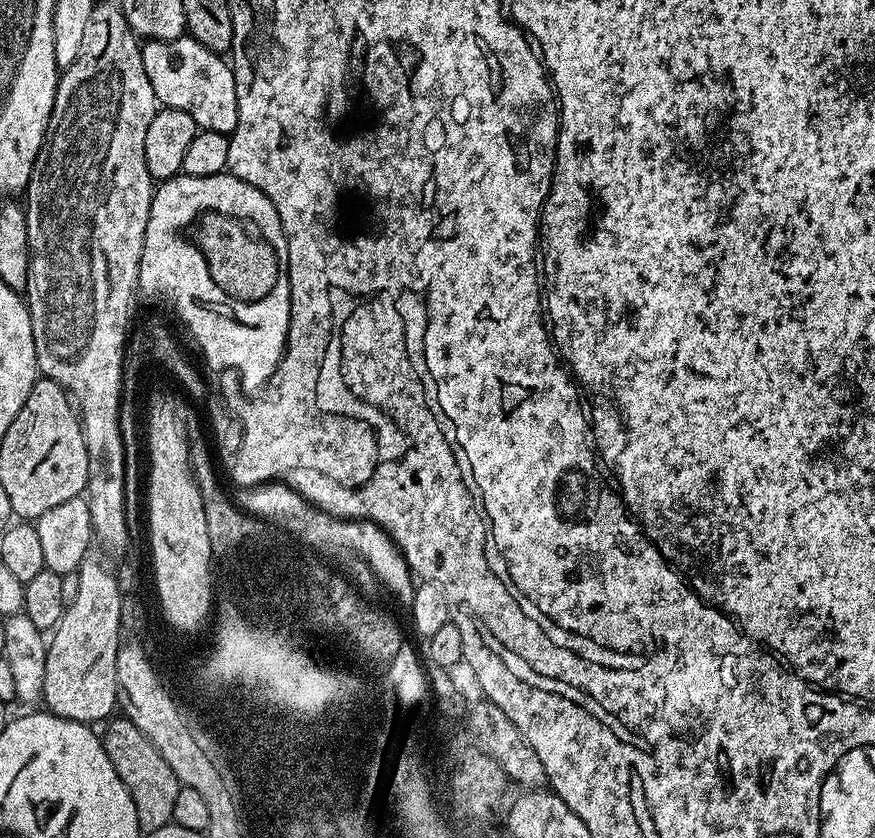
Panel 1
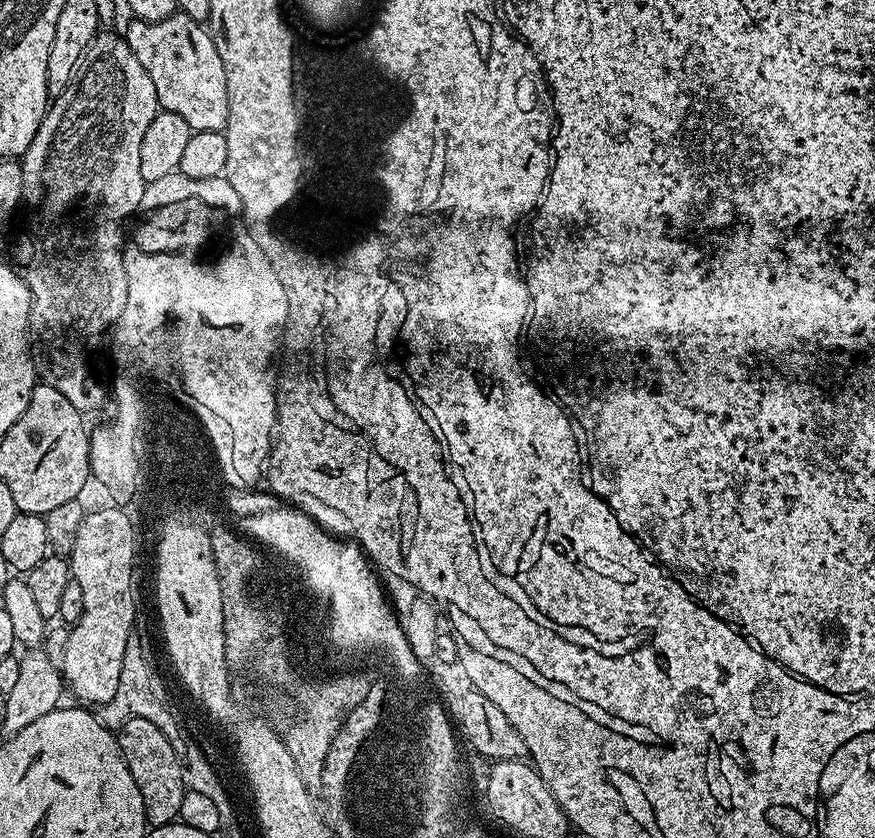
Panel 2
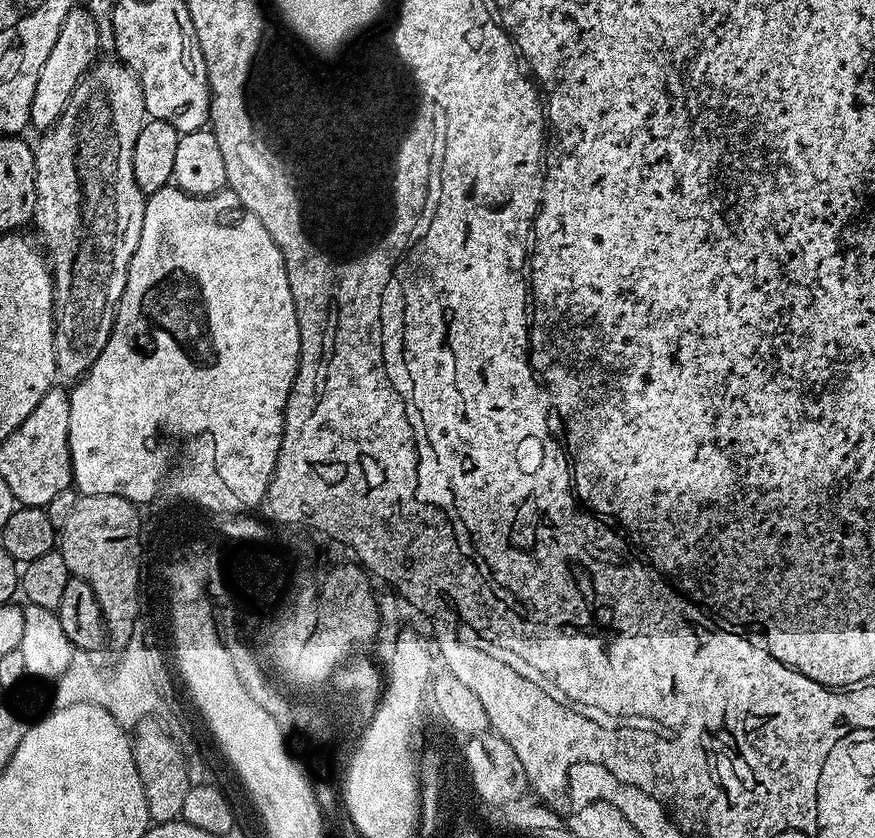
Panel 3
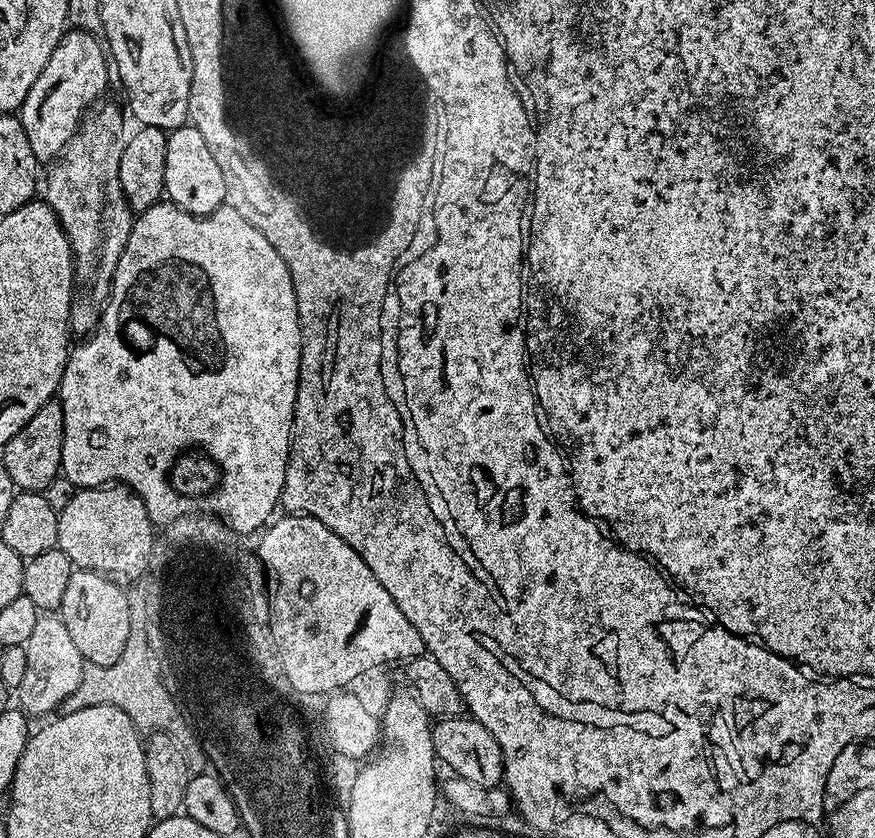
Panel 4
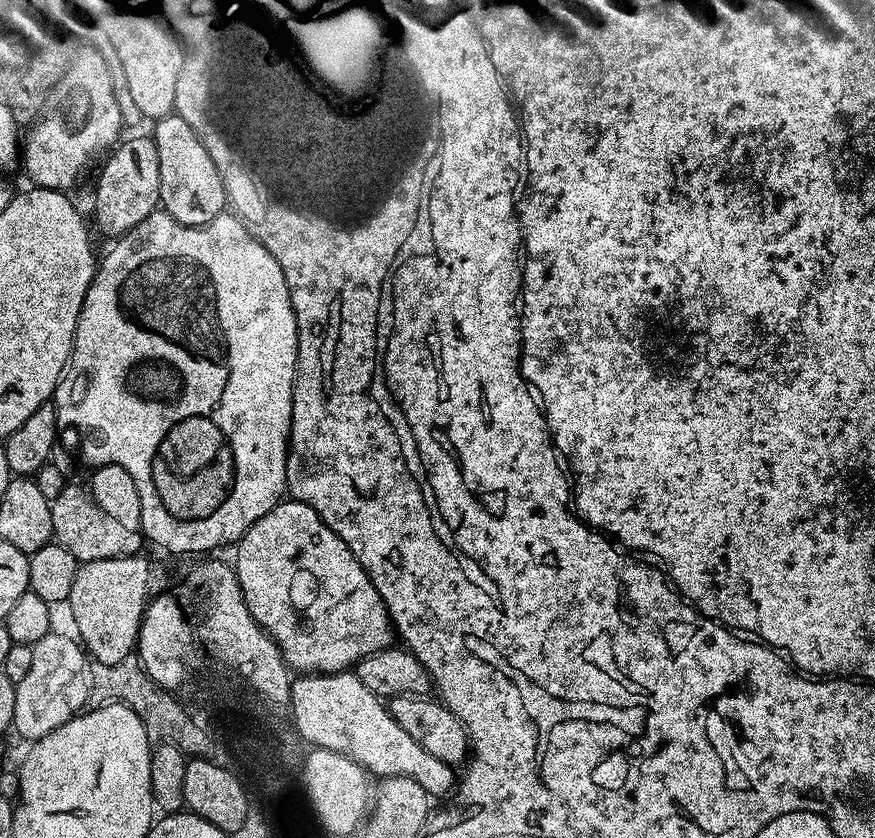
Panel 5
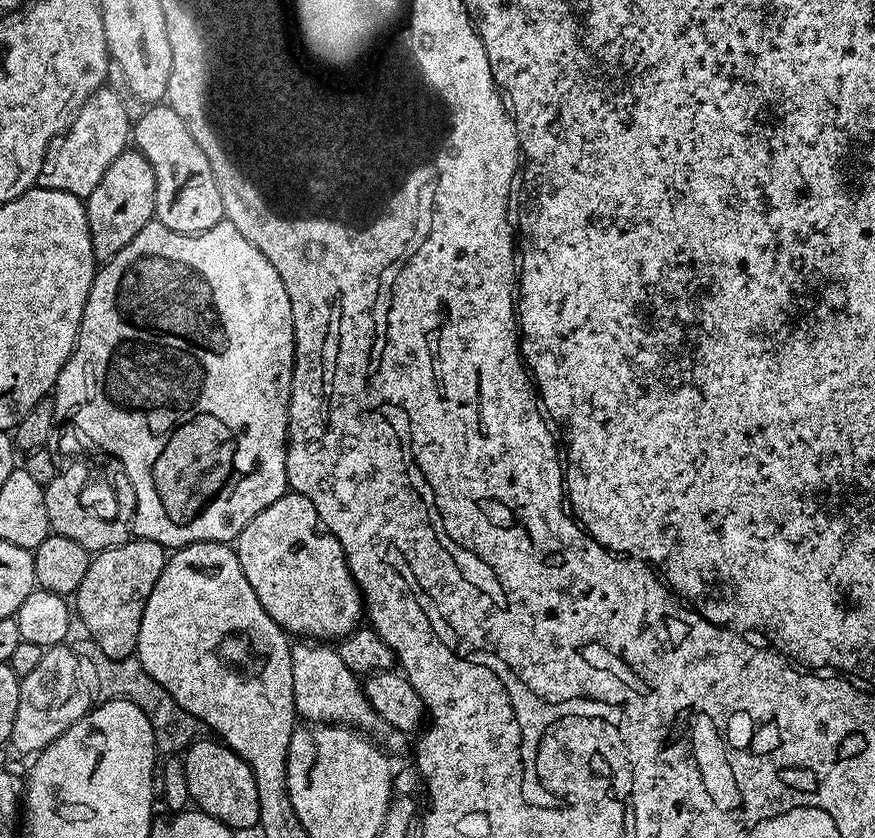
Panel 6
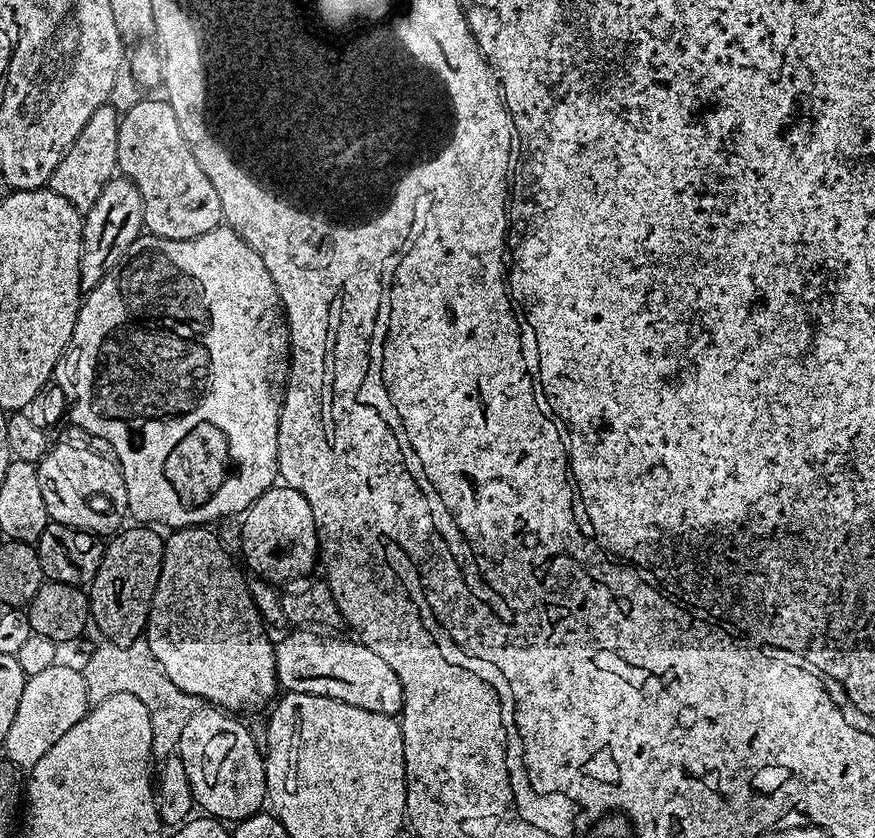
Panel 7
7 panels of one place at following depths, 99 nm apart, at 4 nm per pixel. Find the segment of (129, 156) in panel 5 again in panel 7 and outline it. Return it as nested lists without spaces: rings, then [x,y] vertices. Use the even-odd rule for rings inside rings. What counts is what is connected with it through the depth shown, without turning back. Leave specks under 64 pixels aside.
[[[114,178],[98,194],[98,202],[83,217],[84,244],[80,247],[80,291],[87,294],[114,270],[114,266],[126,254],[126,250],[142,234],[144,207],[138,186],[127,178]]]

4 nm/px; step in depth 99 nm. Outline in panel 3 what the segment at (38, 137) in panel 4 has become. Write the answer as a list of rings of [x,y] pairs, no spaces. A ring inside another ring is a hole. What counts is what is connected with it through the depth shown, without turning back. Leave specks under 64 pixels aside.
[[[79,4],[73,5],[63,19],[58,39],[39,71],[29,120],[33,129],[36,127],[40,128],[39,130],[47,130],[56,123],[77,83],[95,63],[99,49],[98,28],[91,12]]]

